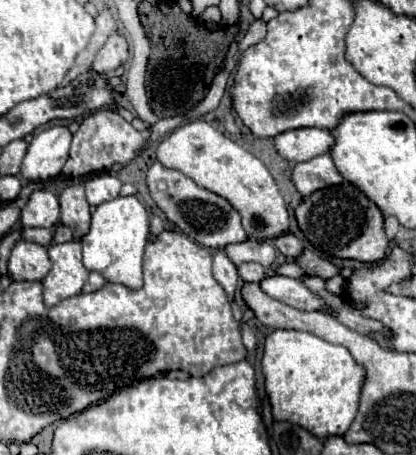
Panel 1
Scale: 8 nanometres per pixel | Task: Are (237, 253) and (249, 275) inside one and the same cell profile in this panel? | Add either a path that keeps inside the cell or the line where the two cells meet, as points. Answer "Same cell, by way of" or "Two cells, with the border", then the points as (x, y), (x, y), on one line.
Two cells, with the border (236, 265), (242, 263), (256, 262), (257, 264), (261, 264), (261, 266), (263, 266), (263, 268), (266, 268), (268, 271)

